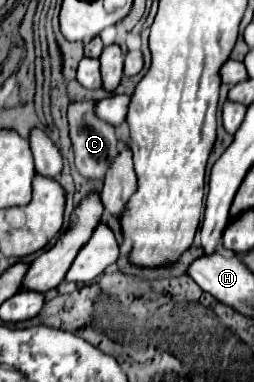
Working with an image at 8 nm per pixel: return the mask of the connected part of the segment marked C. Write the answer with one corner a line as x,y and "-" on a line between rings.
82,99
82,101
72,101
68,105
68,123
70,123
70,139
74,145
76,169
86,179
104,179
108,163
120,151
114,127
96,115
96,103
98,103
96,99

